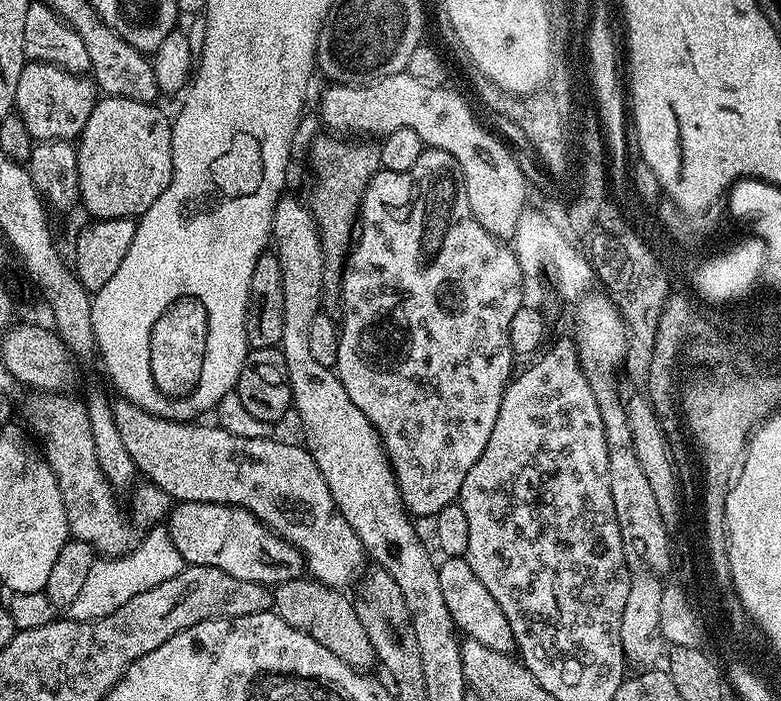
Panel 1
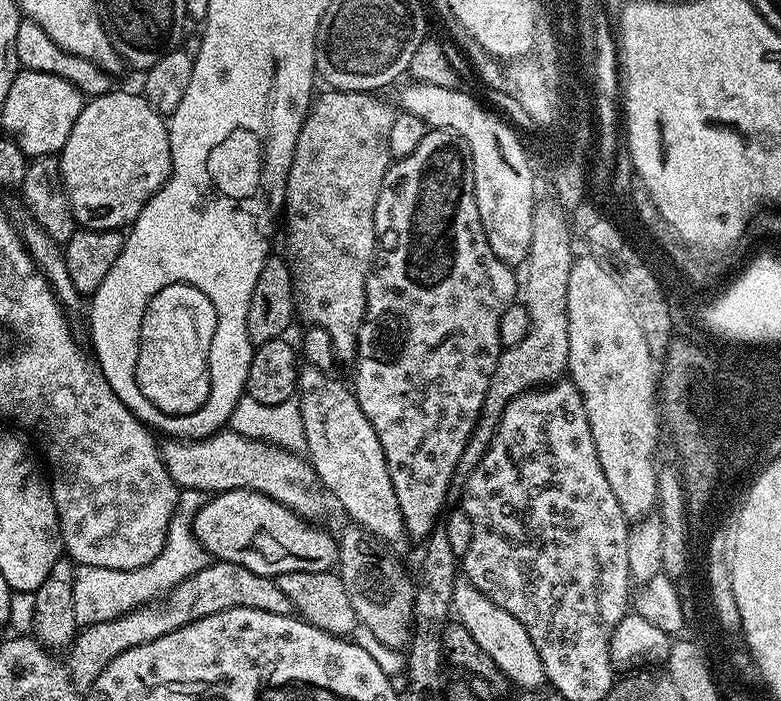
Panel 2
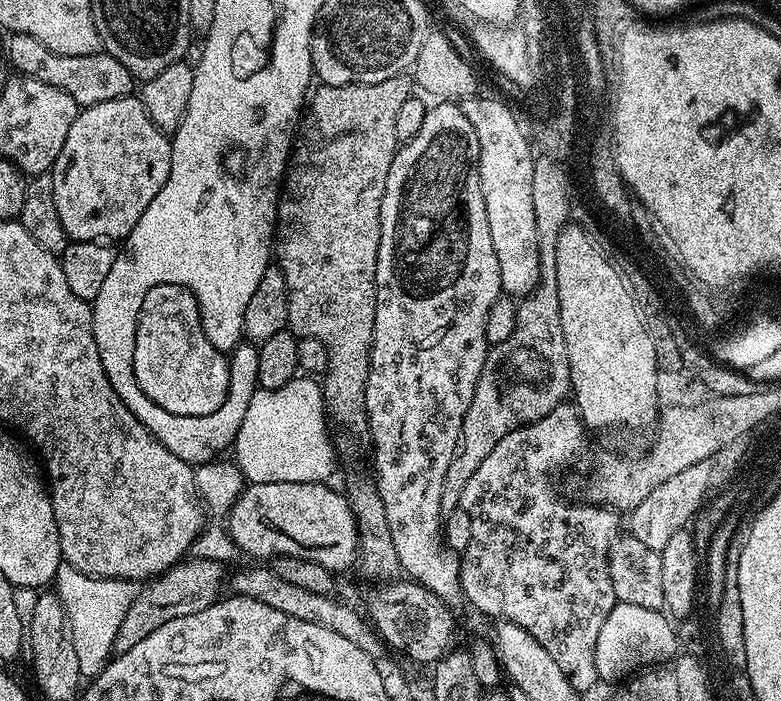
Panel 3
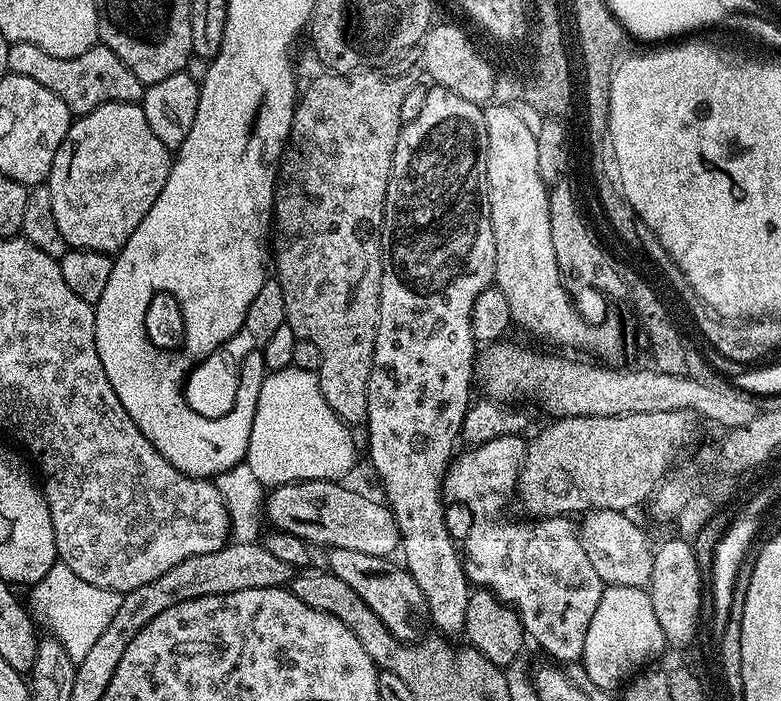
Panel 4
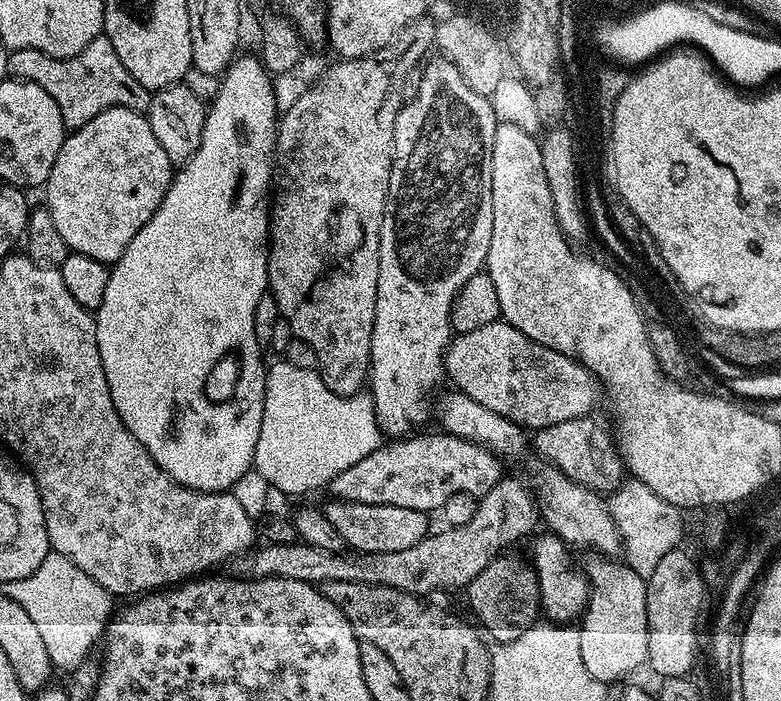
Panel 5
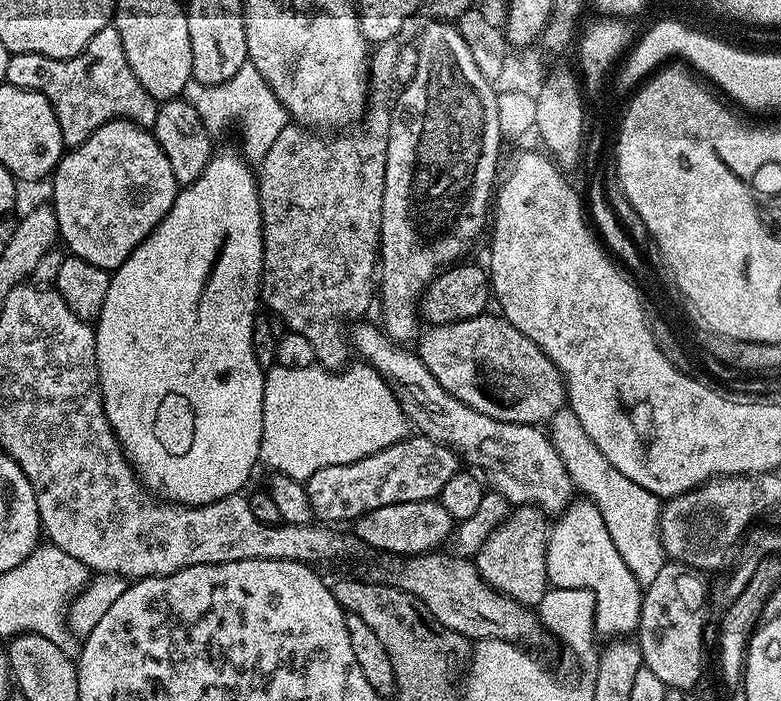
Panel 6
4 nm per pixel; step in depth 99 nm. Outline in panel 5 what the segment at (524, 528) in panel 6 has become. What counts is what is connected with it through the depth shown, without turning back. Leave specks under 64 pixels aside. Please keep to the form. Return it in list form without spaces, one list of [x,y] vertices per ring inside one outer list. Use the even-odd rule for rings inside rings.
[[[501,554],[495,560],[490,561],[486,570],[478,574],[468,583],[466,595],[472,606],[475,623],[489,637],[493,636],[496,644],[514,642],[514,638],[522,638],[526,630],[541,619],[540,607],[540,577],[536,575],[535,568],[527,559],[519,560],[512,554]]]

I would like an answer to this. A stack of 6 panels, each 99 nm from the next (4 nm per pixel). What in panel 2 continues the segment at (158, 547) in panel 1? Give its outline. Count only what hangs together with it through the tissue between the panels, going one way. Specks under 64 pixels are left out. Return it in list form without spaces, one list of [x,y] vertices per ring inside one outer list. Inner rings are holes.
[[[181,491],[178,511],[166,534],[166,542],[152,562],[138,566],[138,570],[106,570],[102,566],[79,565],[74,574],[74,618],[77,625],[87,626],[100,622],[110,622],[130,610],[159,601],[168,595],[174,586],[202,570],[210,562],[208,551],[203,548],[192,532],[194,509],[201,508],[205,493]]]

